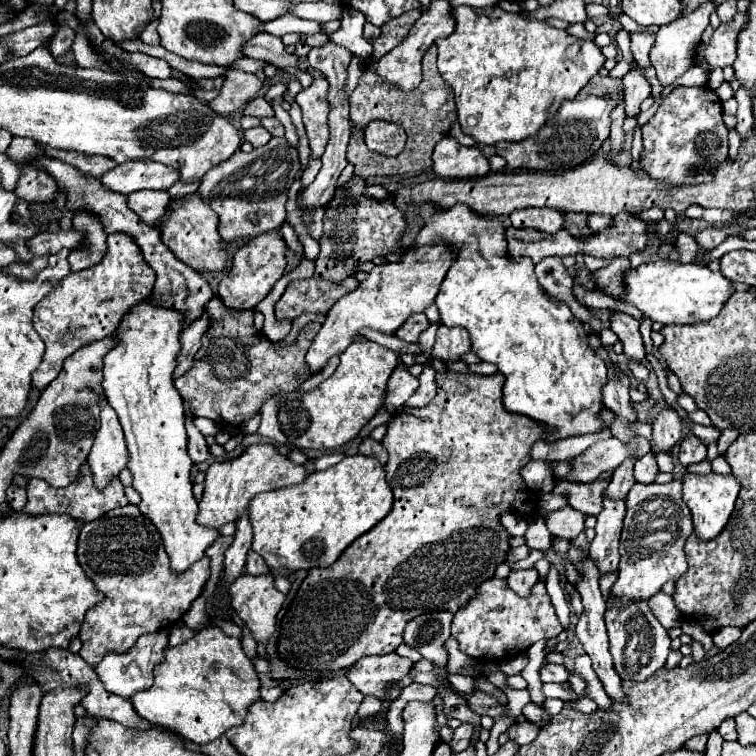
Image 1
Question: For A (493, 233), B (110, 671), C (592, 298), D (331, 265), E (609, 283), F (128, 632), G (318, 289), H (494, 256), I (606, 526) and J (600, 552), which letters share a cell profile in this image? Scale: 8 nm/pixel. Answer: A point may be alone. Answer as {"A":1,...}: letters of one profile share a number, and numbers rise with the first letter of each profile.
{"A":1,"B":2,"C":3,"D":4,"E":5,"F":6,"G":7,"H":1,"I":8,"J":8}

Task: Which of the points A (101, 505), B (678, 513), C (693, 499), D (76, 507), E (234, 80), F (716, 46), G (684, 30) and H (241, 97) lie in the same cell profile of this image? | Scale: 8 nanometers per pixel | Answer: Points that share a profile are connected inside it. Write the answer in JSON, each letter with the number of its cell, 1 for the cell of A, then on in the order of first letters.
{"A":1,"B":2,"C":3,"D":1,"E":4,"F":5,"G":6,"H":4}

